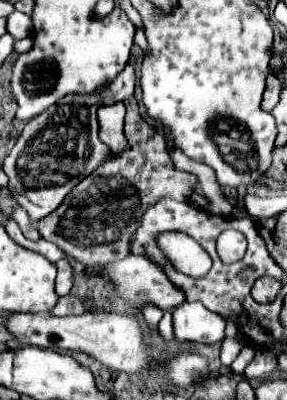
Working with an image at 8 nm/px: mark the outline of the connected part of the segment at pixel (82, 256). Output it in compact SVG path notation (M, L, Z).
M127 98L125 106L125 136L129 142L125 152L111 156L77 188L73 188L55 212L37 222L37 230L45 240L57 244L67 256L85 266L99 264L103 260L121 260L127 256L131 236L135 236L135 228L139 228L143 212L159 198L189 202L197 186L195 174L175 170L165 148L165 138L139 116L137 100Z

